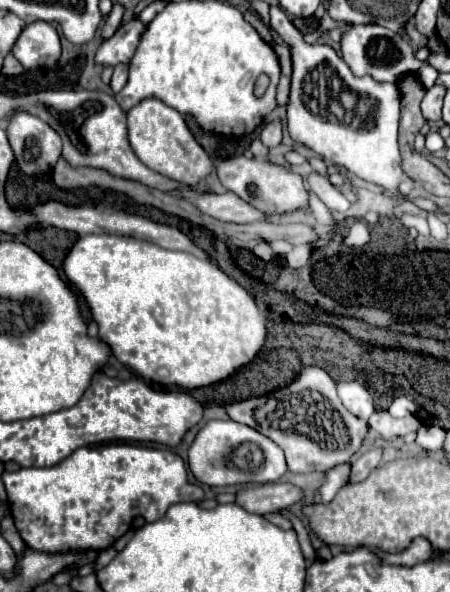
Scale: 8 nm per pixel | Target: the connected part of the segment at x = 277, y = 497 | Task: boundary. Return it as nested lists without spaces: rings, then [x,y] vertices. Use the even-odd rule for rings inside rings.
[[[282,482],[246,488],[236,494],[236,504],[240,504],[244,510],[252,514],[280,512],[300,500],[304,500],[304,492],[294,484],[282,484]]]

